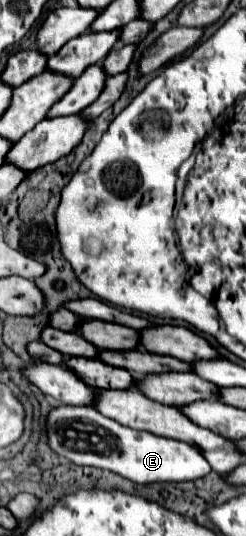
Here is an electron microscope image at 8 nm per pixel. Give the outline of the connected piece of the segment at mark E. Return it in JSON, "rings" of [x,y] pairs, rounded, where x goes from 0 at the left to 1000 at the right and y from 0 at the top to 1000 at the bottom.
{"rings":[[[248,757],[199,772],[199,832],[256,854],[321,869],[386,869],[451,877],[549,903],[614,899],[744,899],[825,892],[858,881],[850,862],[809,836],[663,817],[614,806],[533,802],[459,780],[419,776],[378,757]]]}

